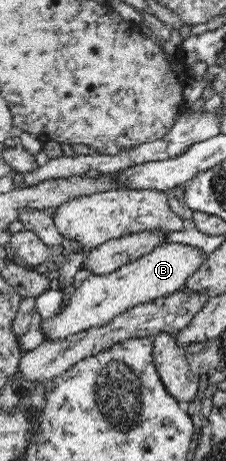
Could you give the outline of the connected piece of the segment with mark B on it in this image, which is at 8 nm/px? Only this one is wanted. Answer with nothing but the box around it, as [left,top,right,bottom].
[40,243,206,342]

